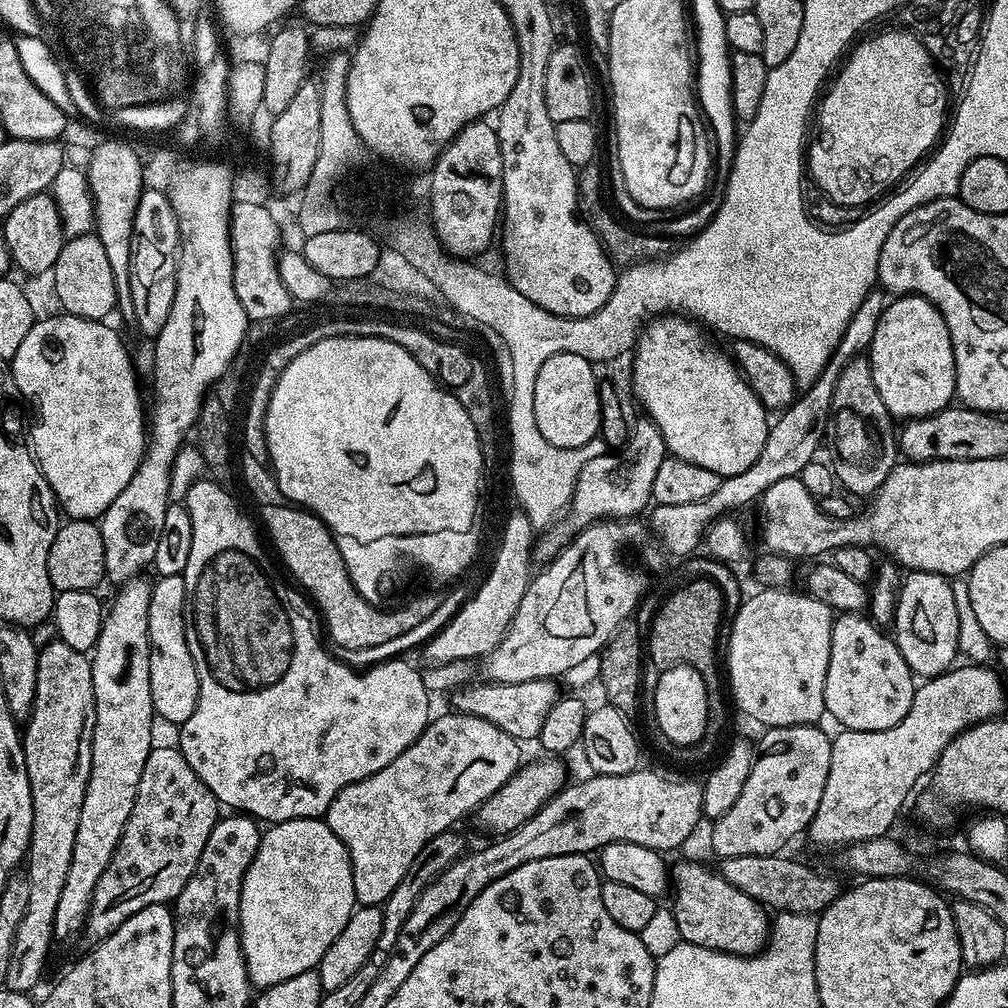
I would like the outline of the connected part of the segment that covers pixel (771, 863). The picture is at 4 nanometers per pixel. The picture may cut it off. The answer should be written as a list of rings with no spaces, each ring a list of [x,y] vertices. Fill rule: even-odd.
[[[742,854],[725,856],[719,861],[718,871],[730,886],[742,890],[754,898],[765,909],[773,913],[789,912],[790,914],[819,914],[836,901],[842,891],[842,885],[828,872],[819,872],[800,860],[791,860],[788,854]]]

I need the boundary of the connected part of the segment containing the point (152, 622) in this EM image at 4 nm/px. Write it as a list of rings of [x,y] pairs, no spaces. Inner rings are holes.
[[[161,576],[152,584],[150,614],[148,615],[148,637],[150,638],[150,694],[154,702],[154,713],[168,724],[179,726],[194,714],[200,683],[190,646],[186,646],[186,622],[184,621],[184,599],[186,586],[183,576]]]

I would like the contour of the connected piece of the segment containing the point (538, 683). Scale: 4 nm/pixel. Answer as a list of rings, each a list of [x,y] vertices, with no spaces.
[[[531,680],[530,682],[514,682],[513,684],[473,683],[471,686],[456,689],[451,693],[451,707],[468,716],[486,718],[486,722],[494,722],[498,730],[506,730],[515,740],[535,741],[539,737],[542,725],[546,723],[546,714],[550,714],[550,706],[558,699],[557,681]]]

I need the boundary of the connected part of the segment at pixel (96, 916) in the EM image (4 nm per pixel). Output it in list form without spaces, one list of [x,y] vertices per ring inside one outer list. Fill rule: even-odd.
[[[153,747],[146,758],[146,766],[142,766],[142,778],[138,778],[138,794],[134,798],[134,810],[130,810],[130,818],[126,818],[126,826],[122,830],[122,838],[106,866],[102,870],[102,878],[98,878],[98,886],[94,886],[92,901],[88,907],[88,918],[84,922],[83,935],[89,936],[92,942],[105,940],[126,918],[138,914],[151,904],[168,904],[175,901],[176,895],[186,886],[186,882],[194,874],[198,866],[198,858],[202,858],[202,850],[206,846],[206,838],[210,838],[210,830],[214,830],[218,819],[218,801],[214,794],[190,770],[190,762],[186,762],[179,747]]]

